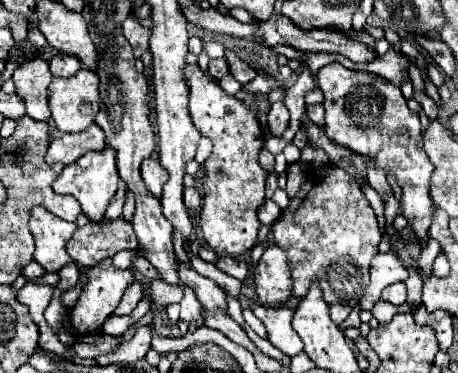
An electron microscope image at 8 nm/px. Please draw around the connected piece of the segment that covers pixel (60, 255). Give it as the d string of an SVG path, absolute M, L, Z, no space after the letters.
M34 207L30 217L30 231L36 241L34 259L44 267L46 273L54 273L72 259L64 251L66 241L76 231L74 223L68 223L56 215L52 215L46 207Z

